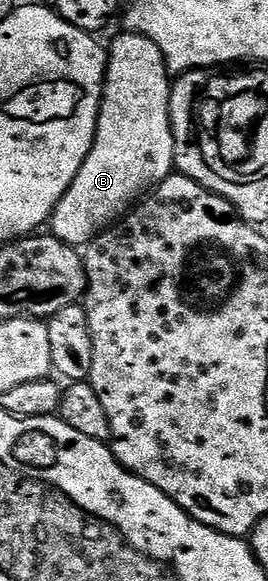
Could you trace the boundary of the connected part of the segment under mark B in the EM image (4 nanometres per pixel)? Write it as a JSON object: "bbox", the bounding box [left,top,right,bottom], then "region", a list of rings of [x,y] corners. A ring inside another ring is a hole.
{"bbox":[50,33,175,248],"region":[[[123,33],[107,48],[108,71],[104,74],[104,96],[100,102],[100,116],[96,139],[90,153],[78,169],[78,177],[58,201],[50,220],[51,234],[71,247],[83,248],[91,239],[107,231],[113,223],[128,214],[163,179],[173,174],[175,161],[174,133],[171,131],[170,99],[172,83],[162,49],[145,35]]]}

